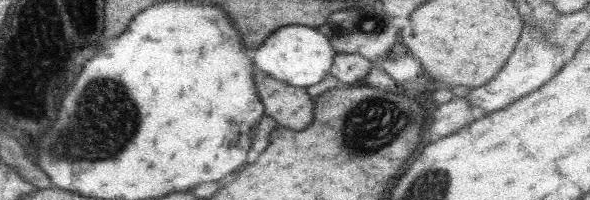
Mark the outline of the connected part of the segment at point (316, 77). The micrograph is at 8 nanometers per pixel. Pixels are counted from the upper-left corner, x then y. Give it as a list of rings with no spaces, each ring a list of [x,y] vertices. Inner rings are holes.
[[[290,25],[279,27],[264,42],[254,49],[251,58],[255,70],[264,71],[266,75],[294,87],[310,87],[316,85],[322,77],[329,74],[335,51],[325,35],[318,33],[316,28]]]

